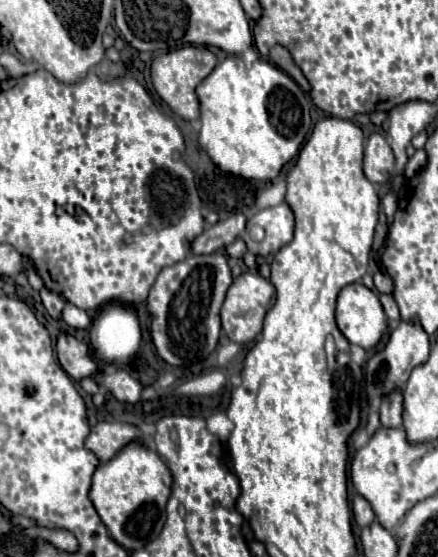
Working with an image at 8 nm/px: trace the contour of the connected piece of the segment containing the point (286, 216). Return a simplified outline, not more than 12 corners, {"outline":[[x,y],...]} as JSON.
{"outline":[[287,203],[249,219],[265,239],[243,239],[255,255],[277,253],[291,241],[295,217]]}

